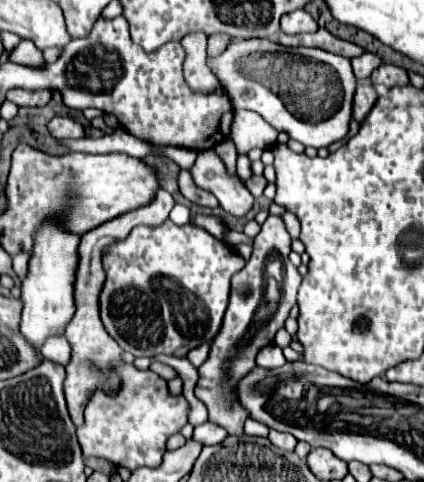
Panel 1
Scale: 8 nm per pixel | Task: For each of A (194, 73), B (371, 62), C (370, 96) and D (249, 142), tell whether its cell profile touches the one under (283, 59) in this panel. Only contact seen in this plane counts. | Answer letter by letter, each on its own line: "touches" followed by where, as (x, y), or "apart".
A: touches (211, 71)
B: touches (352, 70)
C: touches (352, 101)
D: touches (259, 116)

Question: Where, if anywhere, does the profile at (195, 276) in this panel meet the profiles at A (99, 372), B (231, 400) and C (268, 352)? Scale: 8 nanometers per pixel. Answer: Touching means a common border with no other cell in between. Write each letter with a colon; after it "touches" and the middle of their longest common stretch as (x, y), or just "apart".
A: touches (104, 279)
B: touches (228, 300)
C: apart

